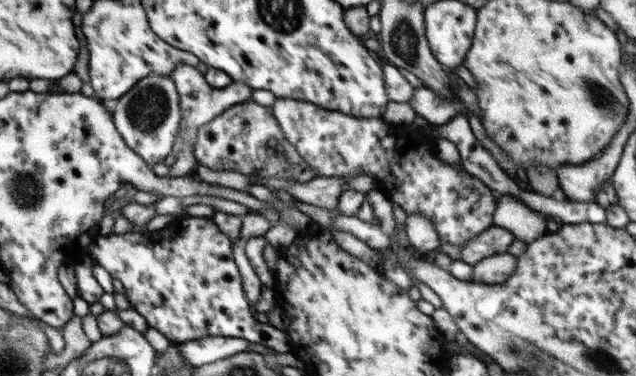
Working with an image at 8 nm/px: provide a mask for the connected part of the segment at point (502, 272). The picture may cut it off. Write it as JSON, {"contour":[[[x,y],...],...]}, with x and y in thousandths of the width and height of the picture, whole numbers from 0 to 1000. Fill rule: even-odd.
{"contour":[[[802,673],[777,676],[744,713],[742,747],[764,758],[786,758],[799,745],[811,715],[813,686]]]}

